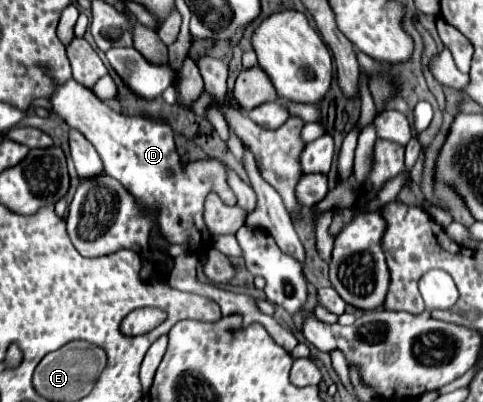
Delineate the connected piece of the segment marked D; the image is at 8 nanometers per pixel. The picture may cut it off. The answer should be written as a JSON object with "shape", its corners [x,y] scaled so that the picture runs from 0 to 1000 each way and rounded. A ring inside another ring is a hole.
{"shape":[[[155,197],[118,211],[101,251],[114,286],[122,286],[143,316],[168,326],[188,351],[226,435],[251,450],[255,465],[267,470],[280,495],[288,495],[288,505],[329,515],[325,560],[350,604],[379,604],[395,595],[400,624],[420,624],[433,614],[433,575],[420,555],[424,480],[445,475],[453,490],[462,490],[466,510],[491,505],[449,396],[379,410],[362,366],[358,321],[350,311],[238,281],[209,246],[201,246],[188,221],[168,216]]]}

